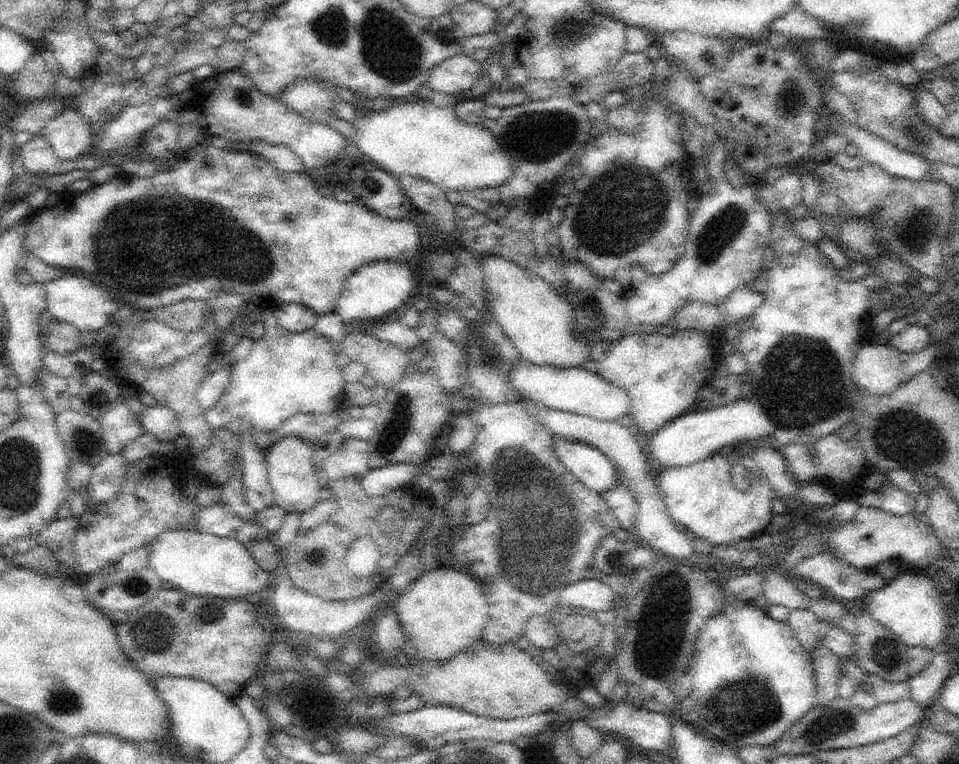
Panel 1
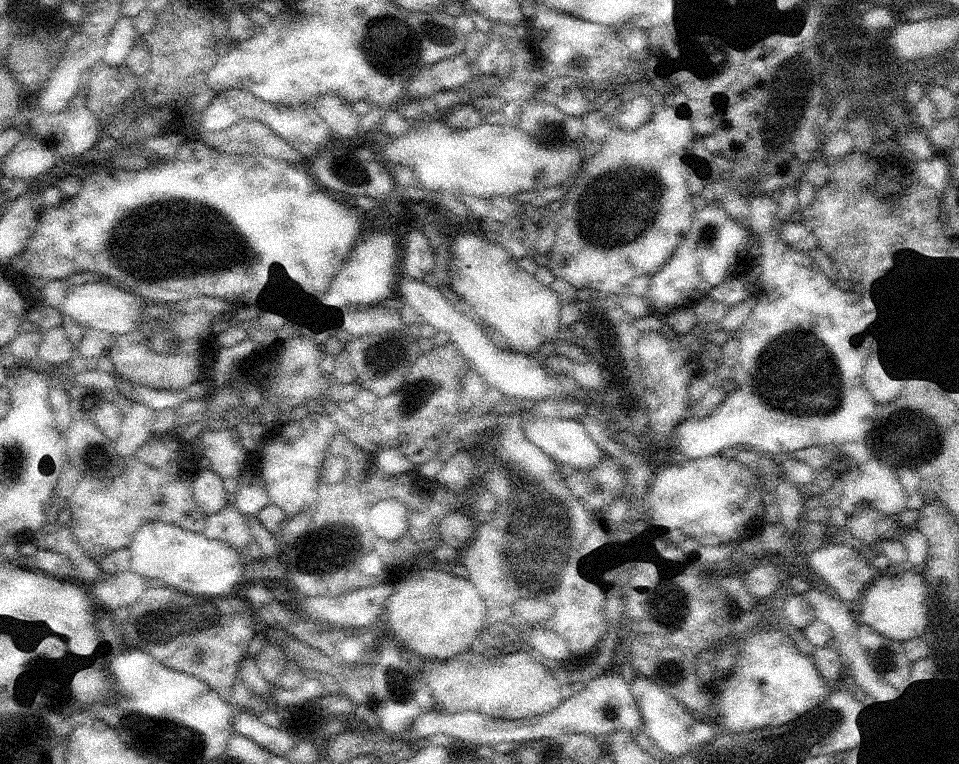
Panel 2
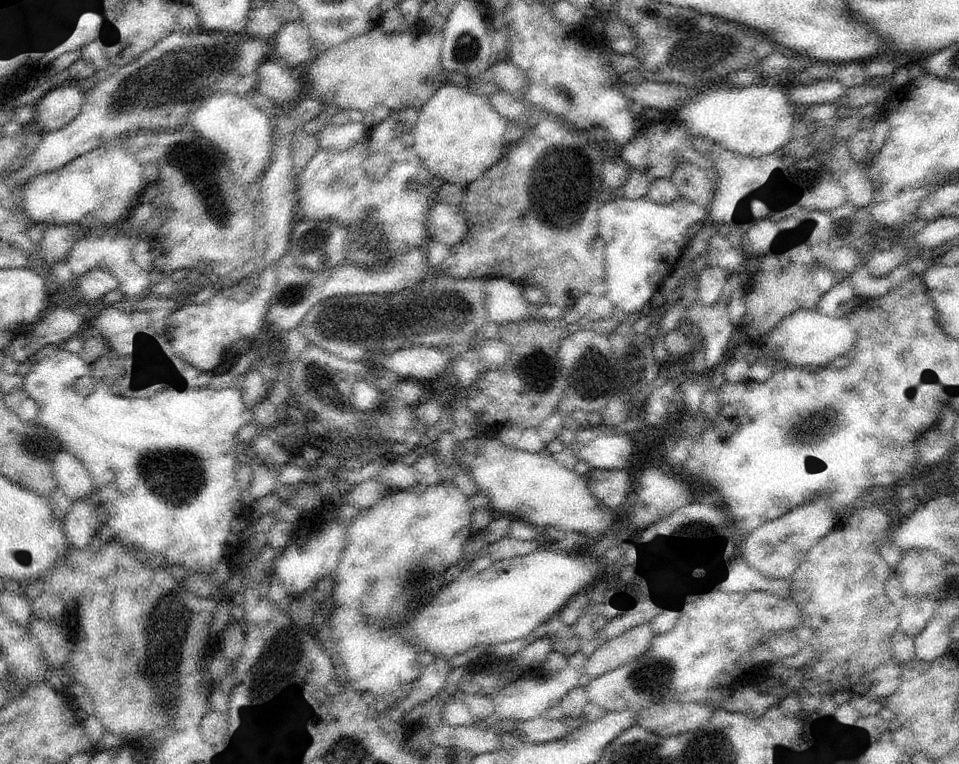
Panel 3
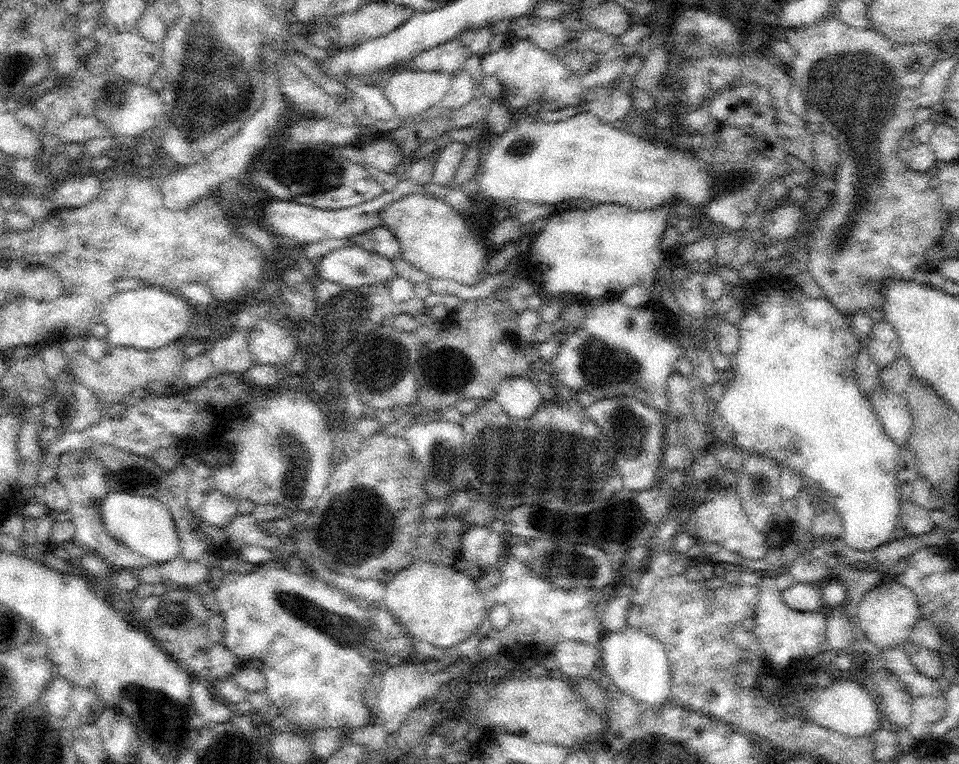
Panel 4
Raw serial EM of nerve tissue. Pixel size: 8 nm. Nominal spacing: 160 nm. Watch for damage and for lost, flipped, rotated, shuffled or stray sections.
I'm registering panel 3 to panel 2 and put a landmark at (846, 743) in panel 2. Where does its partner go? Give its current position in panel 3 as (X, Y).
(22, 154)

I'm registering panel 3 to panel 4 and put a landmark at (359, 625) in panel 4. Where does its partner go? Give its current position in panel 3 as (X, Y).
(516, 91)

